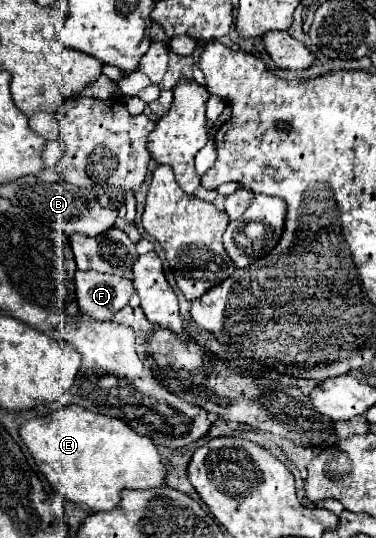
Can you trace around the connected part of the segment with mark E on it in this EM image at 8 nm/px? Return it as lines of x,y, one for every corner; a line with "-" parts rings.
66,406
44,418
28,420
20,428
20,436
46,480
70,502
84,504
92,512
104,512
118,506
122,490
150,490
166,486
166,468
160,460
156,444
150,438
136,434
126,422
118,418
94,414
80,406

